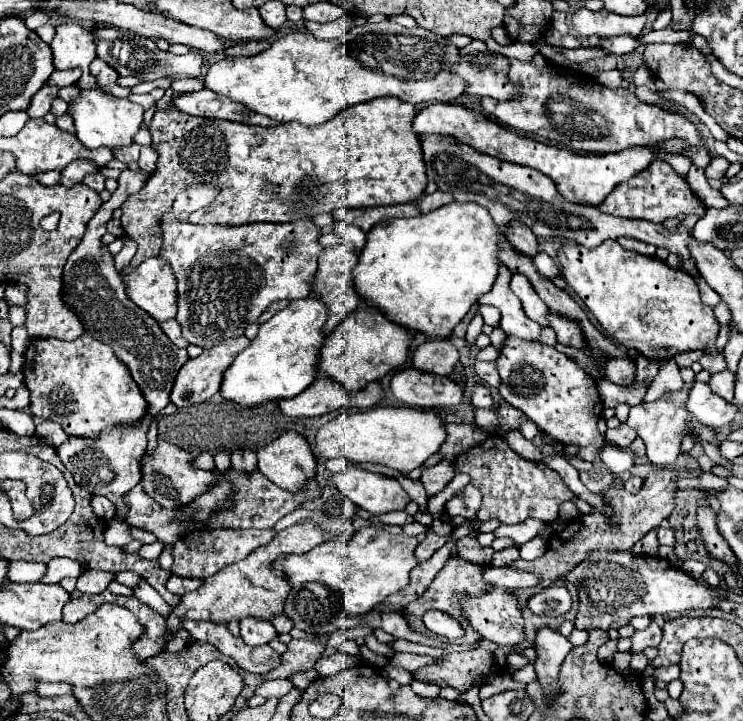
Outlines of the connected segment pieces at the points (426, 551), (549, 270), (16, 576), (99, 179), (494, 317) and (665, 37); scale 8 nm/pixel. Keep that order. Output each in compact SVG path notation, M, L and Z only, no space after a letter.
M427 533L427 539L425 539L423 543L419 543L417 549L415 549L415 559L417 559L417 563L427 561L441 545L447 543L447 539L449 539L449 537L437 537L437 535L433 535L433 533Z
M537 253L537 255L535 255L535 259L533 259L533 263L535 263L537 271L539 271L543 277L547 277L547 279L551 279L551 277L557 277L557 275L559 275L557 265L553 263L553 259L551 259L547 253Z
M15 561L9 565L7 579L9 581L39 581L47 571L45 563L35 563L35 561Z
M93 173L93 175L87 175L85 179L83 179L83 183L87 185L87 187L91 187L93 191L103 191L105 189L105 177L101 175L101 173Z
M479 305L479 313L483 315L483 321L485 321L487 325L493 325L493 327L499 325L501 313L499 313L499 309L495 309L493 305Z
M665 28L659 31L649 31L642 37L643 44L650 43L667 43L667 44L677 44L677 43L688 43L690 39L690 33L686 31L673 31L669 28Z

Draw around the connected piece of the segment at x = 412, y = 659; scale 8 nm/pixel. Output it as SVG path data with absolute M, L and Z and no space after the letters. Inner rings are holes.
M400 653L390 659L390 664L395 667L401 667L409 672L437 663L438 659L429 656L421 656L412 653Z

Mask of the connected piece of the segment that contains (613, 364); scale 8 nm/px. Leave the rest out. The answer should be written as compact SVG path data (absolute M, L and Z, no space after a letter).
M629 357L605 361L603 377L615 385L629 385L635 377L635 363Z

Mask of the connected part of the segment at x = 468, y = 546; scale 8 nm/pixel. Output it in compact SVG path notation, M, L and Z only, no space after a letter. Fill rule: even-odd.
M463 537L457 541L457 551L459 551L459 557L475 563L475 565L491 565L491 555L493 555L493 549L491 547L481 547L477 543L475 537Z

